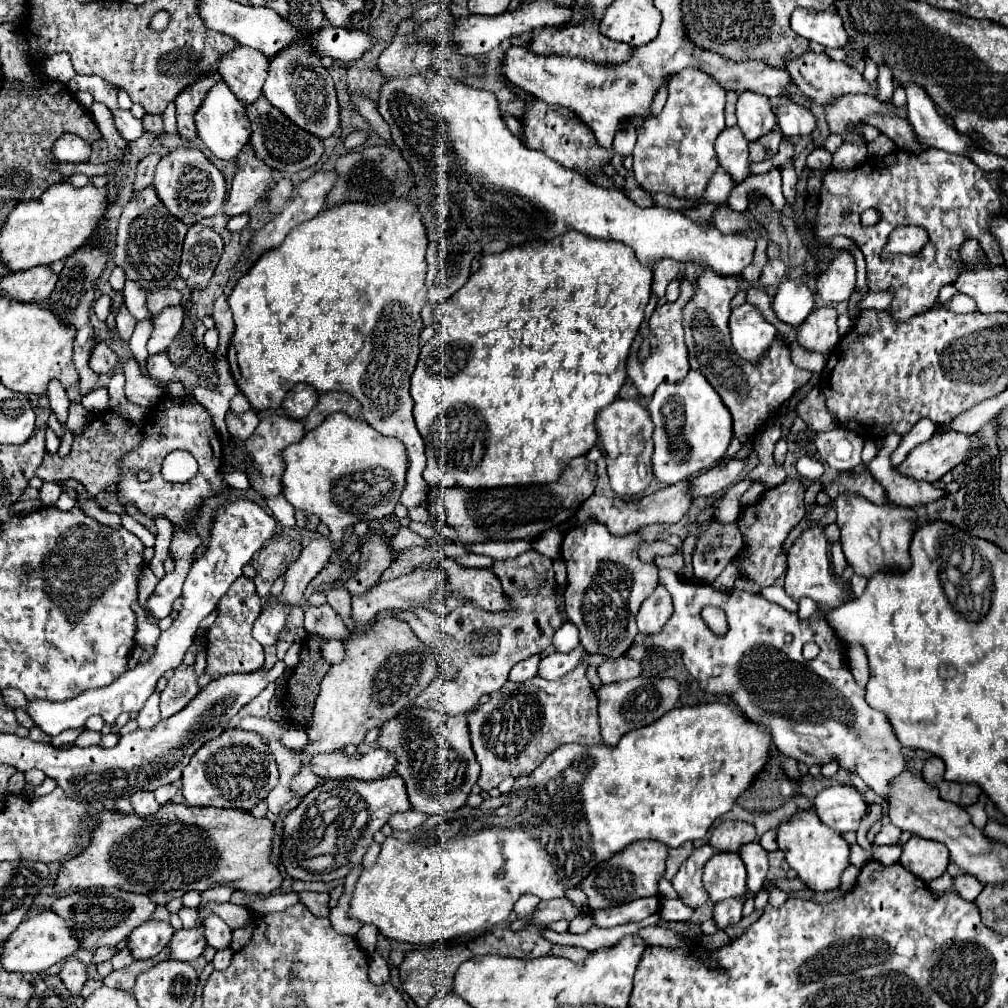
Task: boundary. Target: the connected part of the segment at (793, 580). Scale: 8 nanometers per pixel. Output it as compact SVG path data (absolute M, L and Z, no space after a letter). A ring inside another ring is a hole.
M813 524L807 528L795 544L787 552L787 572L785 572L785 592L789 598L799 602L801 598L813 598L817 604L829 606L831 610L843 606L849 596L851 588L841 582L841 578L833 572L831 560L829 560L829 542L821 530L821 526Z

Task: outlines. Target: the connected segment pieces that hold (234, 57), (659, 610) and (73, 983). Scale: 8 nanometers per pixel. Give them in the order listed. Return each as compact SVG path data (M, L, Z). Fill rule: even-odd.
M237 46L219 58L217 70L229 84L231 92L241 102L249 104L255 102L261 94L263 80L267 78L267 58L259 50Z
M657 584L657 588L639 608L639 614L637 614L639 632L641 634L659 632L659 628L663 628L663 624L669 620L671 612L673 612L671 596L663 584Z
M71 956L65 962L65 966L59 972L59 976L65 980L67 988L75 994L75 998L81 998L81 990L83 990L85 982L89 980L89 976L87 976L87 964L83 964L79 958Z

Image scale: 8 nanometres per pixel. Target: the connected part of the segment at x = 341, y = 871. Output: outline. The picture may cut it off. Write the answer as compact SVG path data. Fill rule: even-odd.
M387 776L371 782L355 778L325 780L285 818L285 844L281 858L287 874L295 880L309 882L345 878L351 868L361 864L361 858L373 844L375 832L379 832L393 814L409 808L411 804L401 776Z

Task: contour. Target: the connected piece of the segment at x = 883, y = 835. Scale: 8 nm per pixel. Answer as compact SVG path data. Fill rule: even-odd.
M885 822L881 832L875 838L875 844L897 844L899 836L901 836L901 828L893 826L891 822Z

